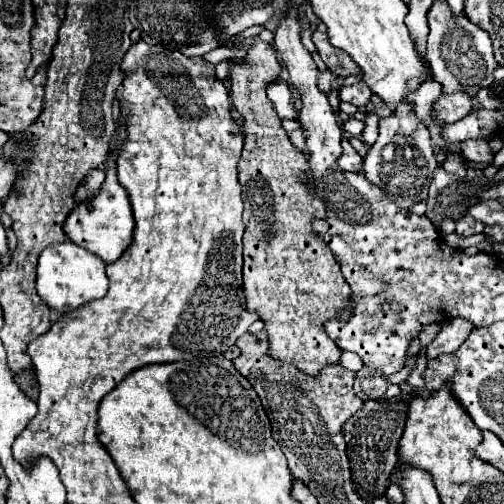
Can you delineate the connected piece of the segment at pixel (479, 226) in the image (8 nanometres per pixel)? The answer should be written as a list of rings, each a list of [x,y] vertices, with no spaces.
[[[463,215],[463,219],[457,219],[455,221],[455,233],[461,235],[461,237],[469,237],[469,235],[475,235],[475,233],[483,233],[485,225],[469,215]]]

